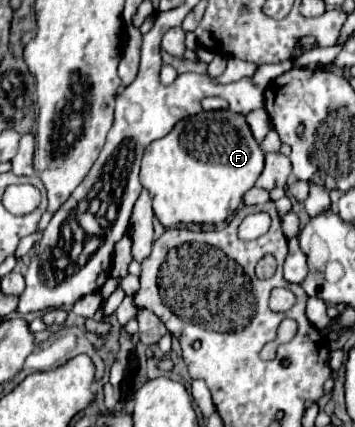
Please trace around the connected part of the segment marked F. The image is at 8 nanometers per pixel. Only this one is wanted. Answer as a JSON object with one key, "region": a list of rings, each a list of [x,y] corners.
{"region":[[[202,111],[174,125],[174,129],[150,143],[142,157],[140,183],[152,197],[154,213],[158,221],[168,229],[176,225],[220,225],[224,223],[238,207],[242,207],[242,197],[248,189],[254,187],[258,175],[264,169],[264,153],[252,137],[244,115],[232,111]]]}

